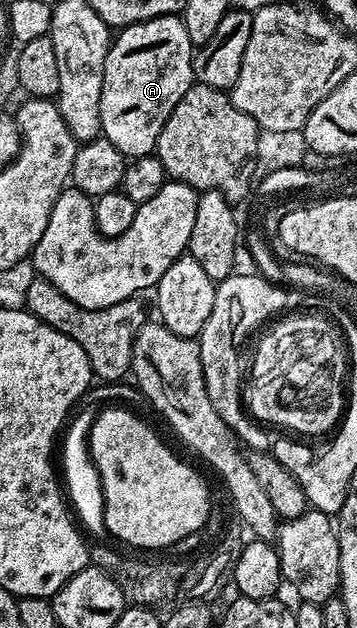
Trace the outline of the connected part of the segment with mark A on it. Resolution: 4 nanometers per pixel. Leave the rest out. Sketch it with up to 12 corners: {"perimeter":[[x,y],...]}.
{"perimeter":[[182,17],[122,27],[105,60],[102,137],[128,159],[194,82]]}

